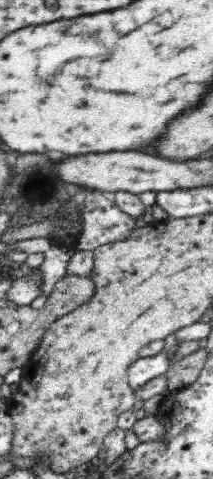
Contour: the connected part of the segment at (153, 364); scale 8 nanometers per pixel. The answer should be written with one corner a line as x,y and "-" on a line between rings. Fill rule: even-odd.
171,334
164,339
165,348
159,354
147,358
138,358
129,368
128,383
134,391
139,390
149,380
168,372
170,364
167,361
167,354
175,342
175,335

